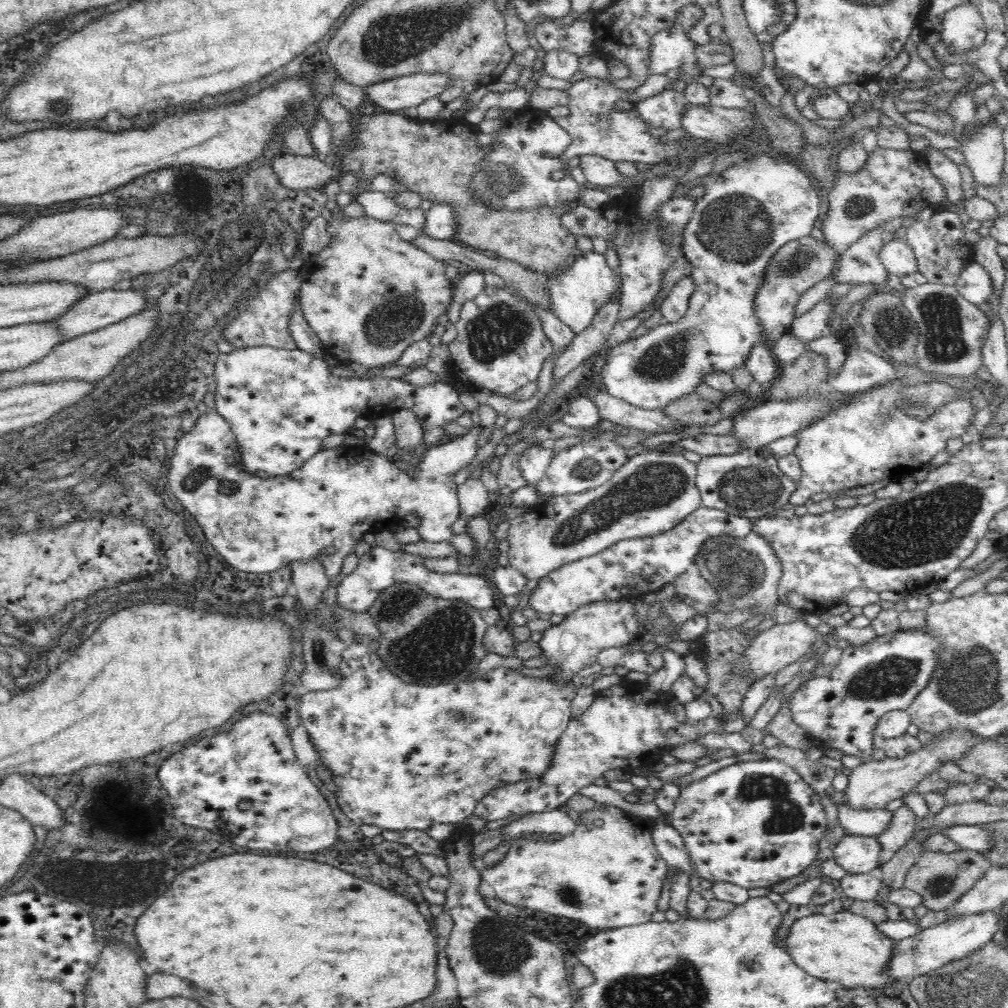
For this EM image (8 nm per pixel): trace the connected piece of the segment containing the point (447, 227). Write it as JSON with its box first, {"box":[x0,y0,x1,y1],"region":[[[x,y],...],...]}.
{"box":[420,203,456,240],"region":[[[434,203],[427,210],[424,228],[420,230],[422,234],[438,240],[453,240],[456,232],[456,209],[446,203]]]}

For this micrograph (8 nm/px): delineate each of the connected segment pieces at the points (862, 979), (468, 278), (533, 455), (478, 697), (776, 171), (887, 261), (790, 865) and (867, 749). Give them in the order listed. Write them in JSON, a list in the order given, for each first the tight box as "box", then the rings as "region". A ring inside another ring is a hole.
[{"box":[785,910,897,988],"region":[[[849,910],[829,915],[819,911],[796,920],[787,934],[785,948],[806,973],[827,982],[839,982],[843,988],[882,988],[896,981],[886,973],[886,968],[891,964],[897,942],[884,935],[876,923]]]},{"box":[446,270,486,324],"region":[[[465,270],[455,281],[453,301],[446,312],[448,319],[456,324],[459,320],[462,304],[466,304],[468,300],[474,300],[486,285],[483,274]]]},{"box":[520,445,555,486],"region":[[[532,445],[521,452],[520,471],[522,477],[528,484],[536,486],[544,478],[555,451],[550,448],[543,448],[542,445]]]},{"box":[297,653,578,831],"region":[[[368,653],[359,659],[342,660],[339,664],[342,680],[340,686],[325,691],[308,691],[302,694],[297,710],[300,723],[307,730],[317,754],[323,760],[325,767],[331,772],[335,780],[335,795],[341,810],[359,827],[361,824],[378,826],[383,830],[426,831],[435,824],[459,824],[465,818],[474,815],[478,802],[484,795],[493,791],[500,785],[516,784],[518,781],[537,779],[551,763],[553,752],[560,736],[567,729],[572,718],[570,704],[577,695],[578,690],[573,681],[550,681],[540,677],[530,677],[517,672],[516,669],[504,666],[491,669],[482,677],[473,681],[460,681],[457,683],[419,685],[408,683],[392,673],[377,653]]]},{"box":[601,151,821,410],"region":[[[773,151],[771,155],[760,154],[751,160],[738,160],[708,181],[702,181],[702,177],[694,179],[694,187],[702,185],[705,194],[696,198],[694,216],[684,228],[682,251],[692,264],[690,277],[696,288],[690,294],[687,311],[680,322],[662,322],[644,336],[604,351],[607,363],[601,378],[612,397],[645,410],[666,410],[670,403],[695,393],[696,387],[704,384],[704,378],[709,374],[732,374],[735,369],[745,367],[753,347],[763,342],[765,327],[754,313],[754,300],[758,288],[764,284],[764,270],[784,244],[808,236],[820,216],[821,195],[818,195],[820,189],[815,181],[790,158],[774,155]]]},{"box":[879,238,918,278],"region":[[[894,238],[884,244],[879,254],[880,260],[884,263],[885,269],[898,278],[910,276],[918,272],[918,261],[914,251],[904,238]]]},{"box":[671,758,828,890],"region":[[[772,758],[754,760],[748,762],[736,762],[698,780],[692,784],[678,784],[680,787],[680,796],[677,796],[675,808],[671,813],[671,826],[676,829],[686,844],[686,851],[690,855],[690,861],[694,865],[693,876],[699,880],[710,882],[722,881],[722,883],[731,883],[747,890],[755,888],[771,889],[775,884],[784,882],[787,879],[798,876],[804,872],[814,860],[817,859],[819,852],[819,842],[824,838],[828,829],[825,808],[820,802],[821,798],[812,786],[808,785],[798,772],[792,766]]]},{"box":[789,629,942,763],"region":[[[923,629],[913,631],[899,630],[887,635],[876,635],[870,642],[860,646],[849,646],[842,651],[841,659],[828,674],[814,677],[802,682],[789,700],[793,721],[806,732],[826,746],[840,750],[844,755],[862,757],[862,763],[872,760],[875,750],[872,740],[875,737],[875,726],[890,711],[902,711],[914,702],[914,698],[928,686],[938,666],[938,650],[942,643]]]}]

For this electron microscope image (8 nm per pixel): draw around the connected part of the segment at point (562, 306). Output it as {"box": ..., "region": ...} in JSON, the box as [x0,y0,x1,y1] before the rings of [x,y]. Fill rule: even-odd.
{"box":[546,250,622,335],"region":[[[591,250],[580,254],[572,266],[560,272],[560,276],[548,277],[546,287],[550,291],[550,311],[578,335],[592,325],[594,316],[604,304],[621,294],[622,277],[608,267],[604,255]]]}

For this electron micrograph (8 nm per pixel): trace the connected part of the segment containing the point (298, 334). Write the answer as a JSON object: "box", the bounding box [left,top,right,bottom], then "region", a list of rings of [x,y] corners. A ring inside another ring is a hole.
{"box":[290,296,325,359],"region":[[[298,296],[295,298],[293,313],[290,317],[290,335],[292,339],[298,345],[299,350],[304,350],[312,354],[314,357],[323,359],[325,354],[323,353],[323,345],[317,333],[310,327],[310,324],[306,321],[306,317],[302,315],[302,305],[300,305],[300,299]]]}

